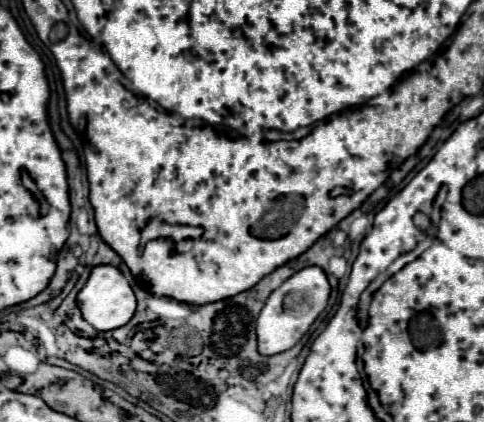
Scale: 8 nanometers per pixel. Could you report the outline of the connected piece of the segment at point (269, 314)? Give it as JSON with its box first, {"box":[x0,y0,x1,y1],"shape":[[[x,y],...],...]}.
{"box":[257,266,331,356],"shape":[[[307,266],[299,270],[289,280],[285,280],[277,290],[273,290],[257,318],[259,354],[273,356],[293,348],[309,330],[309,326],[315,322],[315,318],[325,310],[329,294],[331,294],[331,286],[327,274],[319,266]]]}

